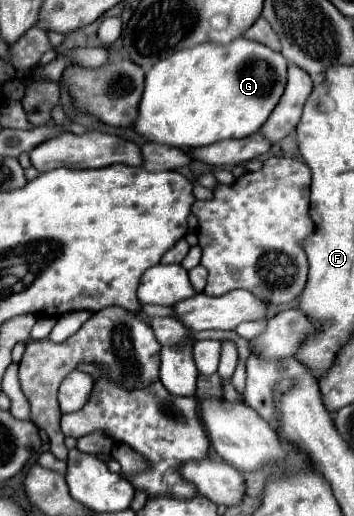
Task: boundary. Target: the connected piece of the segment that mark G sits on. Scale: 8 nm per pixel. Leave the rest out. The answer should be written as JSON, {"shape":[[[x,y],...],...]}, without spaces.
{"shape":[[[239,37],[227,45],[199,43],[153,65],[145,77],[145,91],[133,129],[149,143],[167,147],[207,147],[225,139],[243,139],[257,133],[267,121],[285,91],[285,83],[285,57],[257,41]]]}

